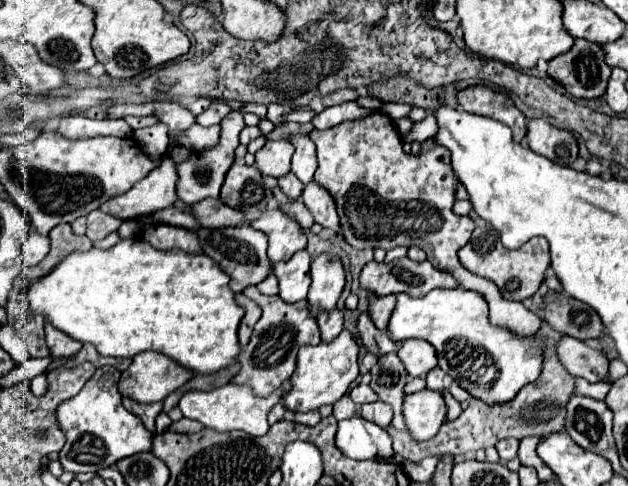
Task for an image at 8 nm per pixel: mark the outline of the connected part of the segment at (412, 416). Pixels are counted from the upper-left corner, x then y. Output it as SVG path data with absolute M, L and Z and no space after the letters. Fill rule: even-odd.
M422 390L404 398L404 420L414 440L430 440L440 430L446 418L442 392Z

